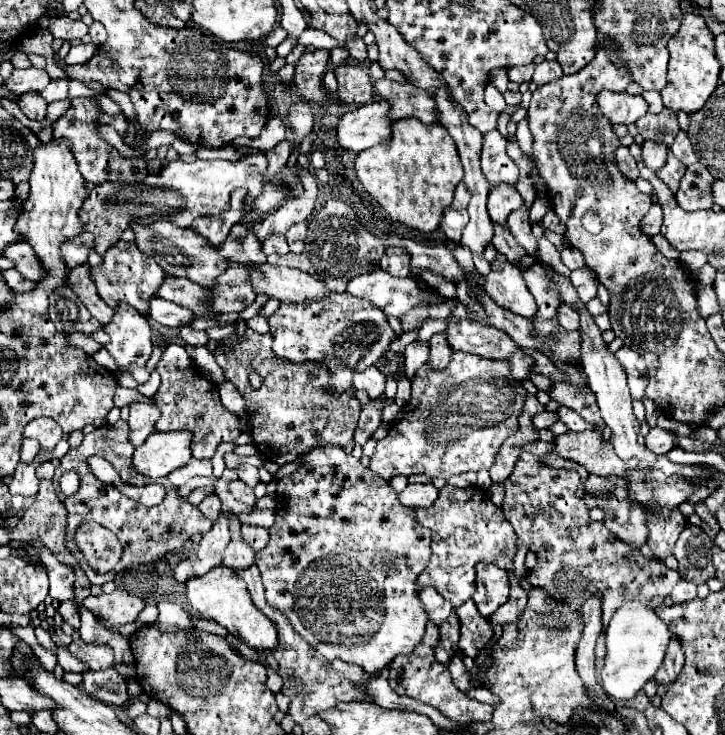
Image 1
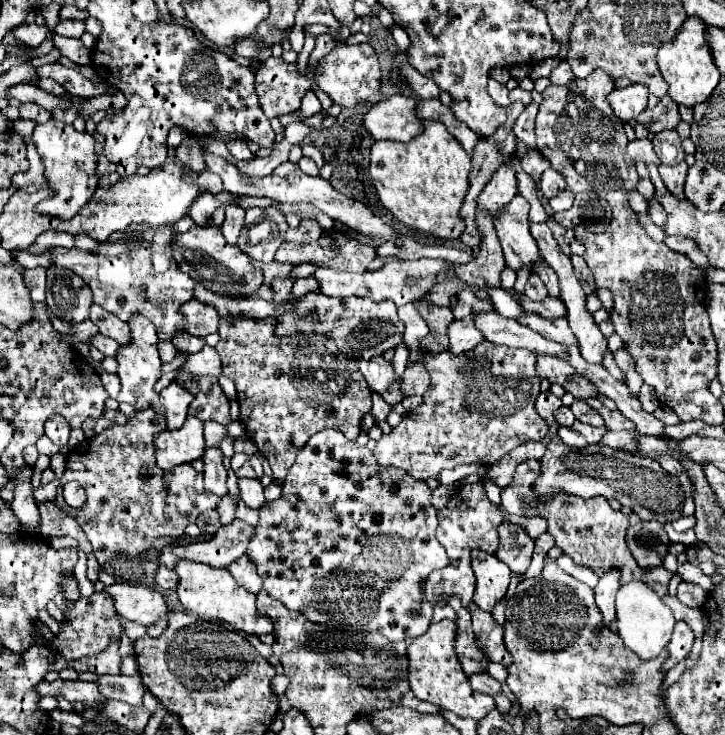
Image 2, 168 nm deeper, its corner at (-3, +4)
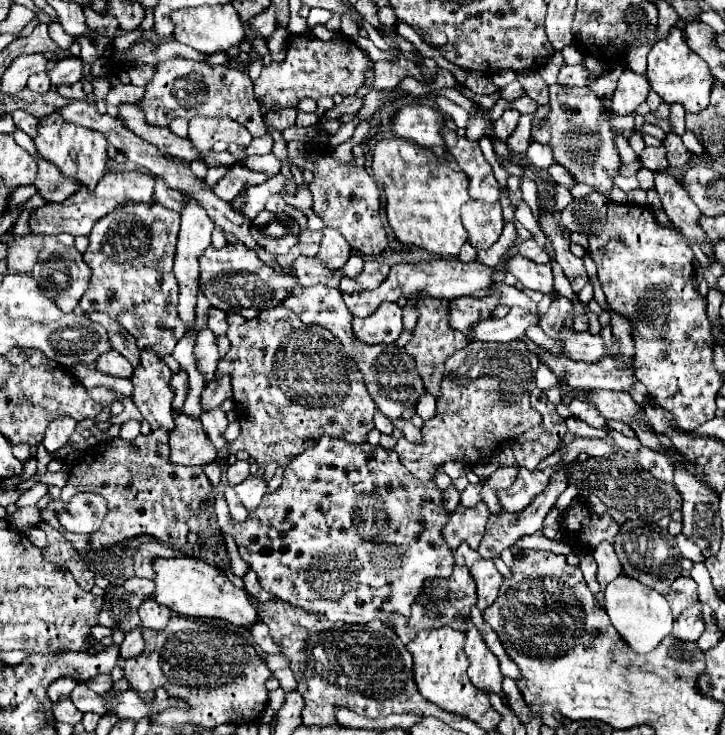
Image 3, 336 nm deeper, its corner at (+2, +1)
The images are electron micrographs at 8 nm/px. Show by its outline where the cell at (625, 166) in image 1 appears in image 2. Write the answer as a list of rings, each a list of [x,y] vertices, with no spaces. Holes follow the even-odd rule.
[[[636,139],[628,143],[628,155],[634,161],[644,161],[644,163],[658,163],[658,157],[654,153],[652,141],[650,139]]]

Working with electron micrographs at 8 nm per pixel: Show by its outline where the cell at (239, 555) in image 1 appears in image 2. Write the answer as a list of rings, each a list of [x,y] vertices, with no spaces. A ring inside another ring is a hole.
[[[240,557],[238,561],[234,561],[228,571],[232,573],[232,577],[250,593],[260,593],[262,591],[262,581],[256,573],[256,567],[248,561],[248,557]]]

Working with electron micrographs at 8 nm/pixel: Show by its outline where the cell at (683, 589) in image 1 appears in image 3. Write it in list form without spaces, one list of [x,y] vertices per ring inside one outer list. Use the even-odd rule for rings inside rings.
[[[679,576],[671,584],[671,590],[669,590],[669,594],[665,598],[667,598],[669,606],[671,606],[673,618],[677,618],[689,604],[697,604],[699,602],[695,580],[689,578],[689,576]]]

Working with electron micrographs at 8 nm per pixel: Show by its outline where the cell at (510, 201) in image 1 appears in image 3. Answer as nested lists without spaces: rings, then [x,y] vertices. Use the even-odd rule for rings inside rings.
[[[513,254],[505,260],[505,268],[507,272],[511,272],[525,288],[531,290],[541,290],[545,294],[555,294],[553,288],[553,274],[549,266],[543,264],[535,264],[533,260],[521,256],[521,254]]]

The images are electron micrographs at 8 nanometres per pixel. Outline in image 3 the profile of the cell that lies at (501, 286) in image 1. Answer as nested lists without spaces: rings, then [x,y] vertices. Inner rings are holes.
[[[563,326],[559,330],[559,340],[565,344],[563,356],[571,360],[597,362],[605,354],[605,344],[601,336],[591,336],[589,332],[579,332],[569,326]]]

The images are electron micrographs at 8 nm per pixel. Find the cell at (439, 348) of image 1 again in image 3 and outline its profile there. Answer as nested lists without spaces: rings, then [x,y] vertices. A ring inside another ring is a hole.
[[[511,308],[505,318],[487,318],[481,322],[475,322],[471,326],[469,342],[513,342],[525,336],[525,328],[531,324],[537,324],[539,316],[523,310],[523,308]]]

